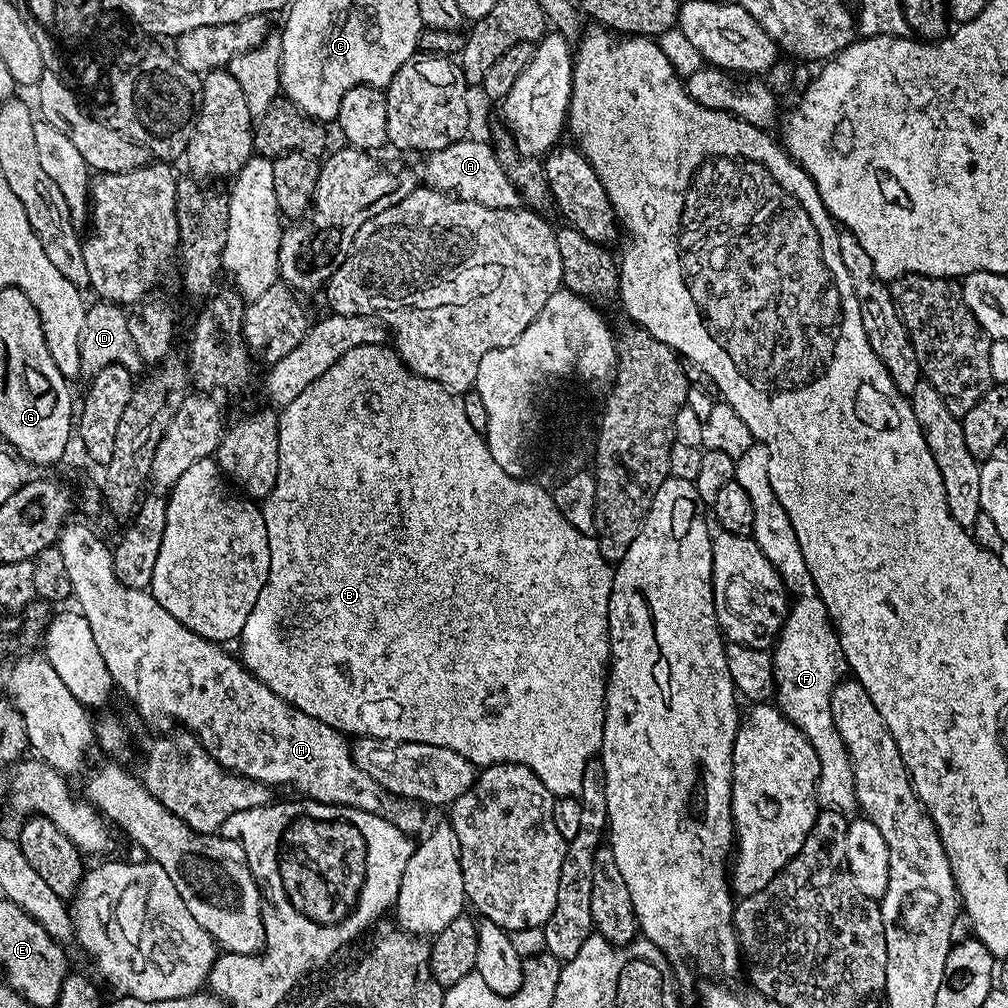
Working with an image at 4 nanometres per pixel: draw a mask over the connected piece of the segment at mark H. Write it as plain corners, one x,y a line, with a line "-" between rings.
75,522
65,524
58,547
62,562
66,562
66,574
70,574
72,596
80,603
80,615
90,622
94,643
102,654
102,662
106,662
106,670
110,670
113,685
128,695
129,702
140,711
142,719
152,724
159,720
177,720
225,770
235,772
237,776
269,786
289,784
307,799
366,810
386,818
398,826
398,830
409,834
416,834
423,826
425,809
419,803
392,795
374,782
370,774
362,774
362,770
358,770
352,757
352,744
344,741
347,740
345,733
304,712
294,711
292,705
252,675
235,655
232,657
220,649
223,647
219,643
204,640
194,634
194,630
182,626
182,622
178,622
166,606
152,597
151,591
123,584
114,574
112,548
104,545
86,525

